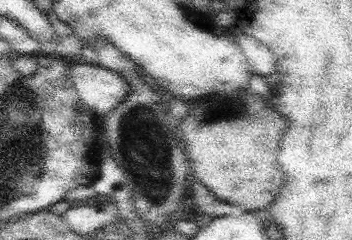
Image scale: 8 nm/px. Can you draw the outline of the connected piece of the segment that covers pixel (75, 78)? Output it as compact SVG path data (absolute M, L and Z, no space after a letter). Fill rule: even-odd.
M97 64L72 65L68 79L73 82L81 101L93 112L98 131L106 115L128 96L127 80L120 73Z

